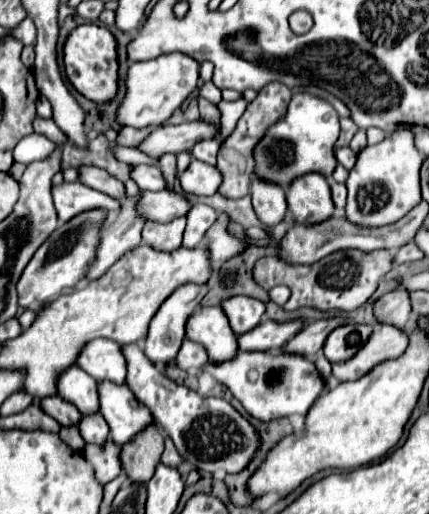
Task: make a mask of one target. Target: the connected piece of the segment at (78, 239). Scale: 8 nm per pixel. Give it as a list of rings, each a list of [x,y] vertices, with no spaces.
[[[100,209],[86,211],[70,219],[68,223],[60,225],[34,253],[26,269],[22,271],[22,277],[18,279],[18,305],[22,309],[36,309],[44,301],[56,299],[62,289],[74,287],[78,281],[82,281],[88,265],[94,261],[96,245],[98,245],[98,233],[102,229],[102,223],[106,221],[106,213]]]

